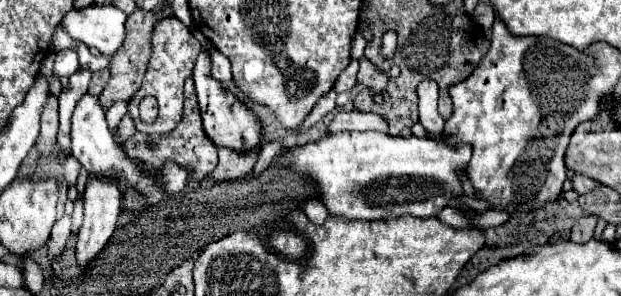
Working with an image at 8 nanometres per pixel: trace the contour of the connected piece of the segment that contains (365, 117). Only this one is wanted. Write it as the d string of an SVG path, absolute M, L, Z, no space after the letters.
M339 112L335 114L335 120L331 122L331 134L335 132L345 132L345 130L377 130L377 132L387 132L389 124L385 122L383 116L375 112Z

